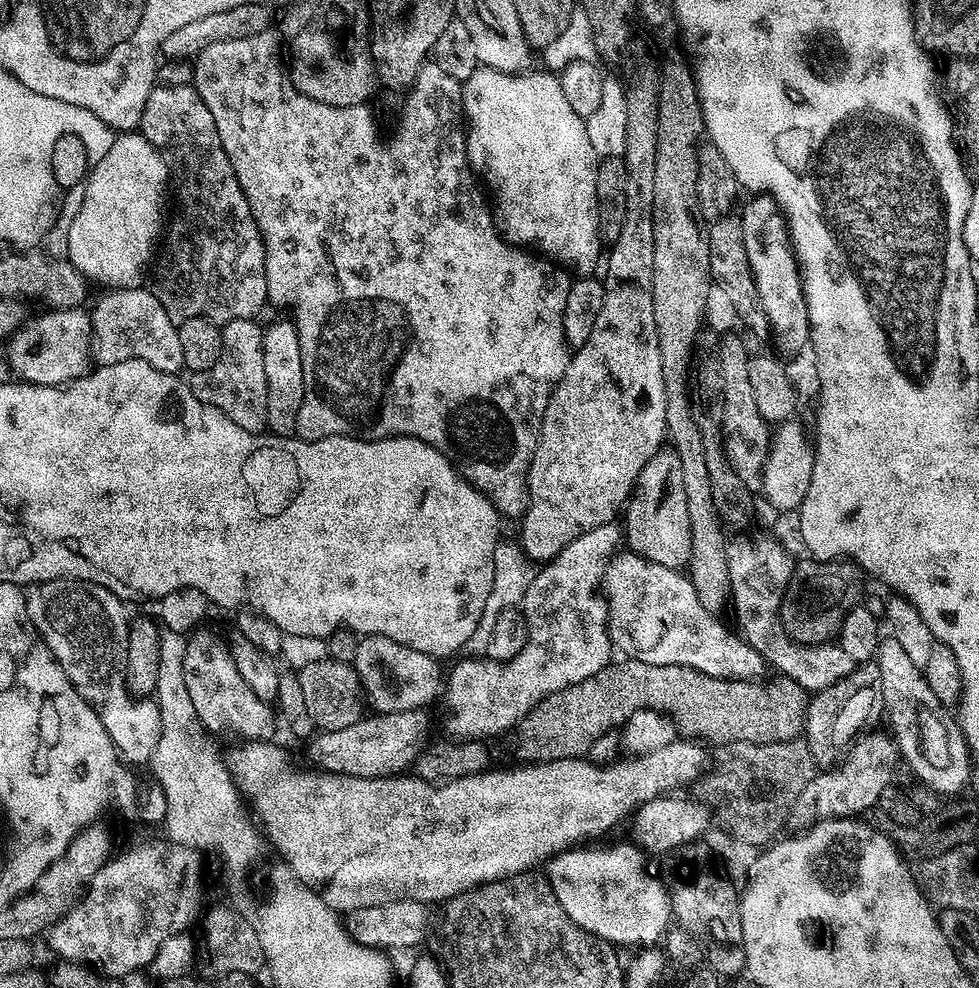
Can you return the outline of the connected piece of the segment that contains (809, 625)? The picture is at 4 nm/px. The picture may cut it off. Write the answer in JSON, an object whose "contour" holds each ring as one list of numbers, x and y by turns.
{"contour":[[804,558,801,564,799,561,795,565,782,609,782,624,787,635,802,644,829,643,839,633,840,624,848,611,861,603,860,576,862,577,862,572,857,565,839,559,817,562]]}

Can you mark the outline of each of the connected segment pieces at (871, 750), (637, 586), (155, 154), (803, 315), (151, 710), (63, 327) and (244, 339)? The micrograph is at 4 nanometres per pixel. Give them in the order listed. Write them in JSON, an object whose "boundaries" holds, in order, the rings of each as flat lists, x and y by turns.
{"boundaries":[[[872,732,868,735,865,733,861,735,854,743,853,746,847,751,845,758,835,766,829,769,819,771,816,776,806,784,802,793,798,794,795,799,794,806,791,807,791,814,789,816,789,827,796,828,794,830,806,830,815,824,818,820,824,819,839,819,839,818,852,818,864,813,868,808,874,808,879,800,882,790,888,785,891,785,892,770,896,764,898,756,896,752,897,743,893,737,887,733]],[[627,550,617,551,604,567,602,595,608,605,608,634,613,645,625,653,625,657,651,666,686,666,723,680,755,680,768,664,763,655,724,625,715,620,713,613,698,598,691,579,683,571,658,566,646,558]],[[120,134,117,135,116,141,112,145,109,151,107,151,106,156,102,158,97,164,91,165,90,171,86,177,86,183,83,185,82,193,84,192,84,197,80,200,80,209,76,212,76,217,68,224,68,252,66,252,67,259,71,260,72,264,87,276,89,281,95,282,96,280,100,284,108,284,109,289,113,288,130,288,137,283,136,280,140,276,140,271,149,264,153,259,154,253,158,248,158,241,162,236,162,229,166,224,166,216,164,220,164,188,169,187,170,177,168,175,168,165,164,163,162,157,160,157,160,151,155,148,154,145,150,143,145,136,139,134]],[[756,194,751,197,752,201,744,208,744,213,739,213,738,219,742,226,742,246,746,248,748,268,754,277,756,287,756,301,764,311,764,317,768,320,771,339,780,343,784,352,800,352,809,347,808,339,808,311,806,310,806,287,800,280,800,265,796,262,796,254,790,247,788,239,788,221,784,219,776,201,767,194]],[[67,578,46,580,33,587,26,603,36,633,80,697,96,709,124,763,147,765,162,734,162,718,155,699,137,698,128,691,124,656,128,652,130,616,124,613,125,605,113,592,94,582]],[[87,307,48,310,45,316,25,323,7,341,6,363,21,381,45,386,63,386,88,375,92,347,92,314]],[[238,318,223,325,224,355,218,358,218,362,214,362,214,366,210,366,210,370,191,373,190,387,198,402,214,406,226,414,234,426,242,426,242,430,260,434,268,427,267,382,266,362,262,362,264,328,256,323,255,319]]]}

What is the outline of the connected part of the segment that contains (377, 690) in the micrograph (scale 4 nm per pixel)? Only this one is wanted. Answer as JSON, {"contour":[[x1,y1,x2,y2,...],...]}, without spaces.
{"contour":[[361,635,356,642,356,658,354,667,363,699,373,713,414,712,425,709,432,699,442,692,441,661,430,654,422,654,422,650,414,650,410,646,402,646,385,636]]}

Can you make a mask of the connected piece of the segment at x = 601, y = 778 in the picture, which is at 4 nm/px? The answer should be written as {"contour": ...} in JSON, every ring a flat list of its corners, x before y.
{"contour":[[678,738,670,746,662,746,662,750,654,750,650,754,642,754,641,756,632,756,631,758,624,758,628,760,616,760,613,759,611,762,613,764,608,764,605,768,599,768,596,763,588,758,577,758,577,759,567,759,567,760,554,760,546,761,544,763,525,763,523,766,518,766,520,768,504,768,501,772,490,772,490,770,483,770,481,772,475,772,469,776,462,776,456,779,449,779,447,782,441,783,428,783,424,780,419,780,416,776,412,774,401,774,398,776,379,776,378,778,358,778,357,776,342,776,340,774,334,774,333,772,322,772,319,770,311,770,312,772,284,772,288,768,288,756,279,748,276,744,268,744,272,742,240,742,237,743,237,748,233,750,229,756,226,756,226,765,228,771,231,772,231,777,235,781,235,786,243,795,249,796,252,799,252,804,256,807,256,814,254,813,255,819,258,821,259,827,262,829,263,835,266,837,270,843,276,847,276,852,285,860,283,862,286,868,293,872,297,880,306,888,312,889,313,892,319,896,320,901,324,903,327,908,331,908,333,912,337,914,351,914,356,911,360,911,366,907,376,907,379,904,394,902,395,900,417,900,426,905,435,905,435,900,440,900,439,902,447,902,452,899,453,896,462,894,463,892,469,892,471,888,477,888,480,884,489,884,492,880,505,880,508,876,516,876,520,872,526,872,535,869,537,866,543,865,545,862,552,859,553,856,557,856,560,852,566,852,569,848,574,848,583,845,591,836,600,836,603,832,608,832,620,819,631,817,632,813,636,811,640,805,650,802,651,800,658,800,661,796,665,794,675,793,677,790,675,788,680,788,683,784,688,784,691,780,699,781,701,779,702,773,705,771,704,763,707,762,708,756,704,753,705,745,703,743,697,742,695,739,685,739]]}

